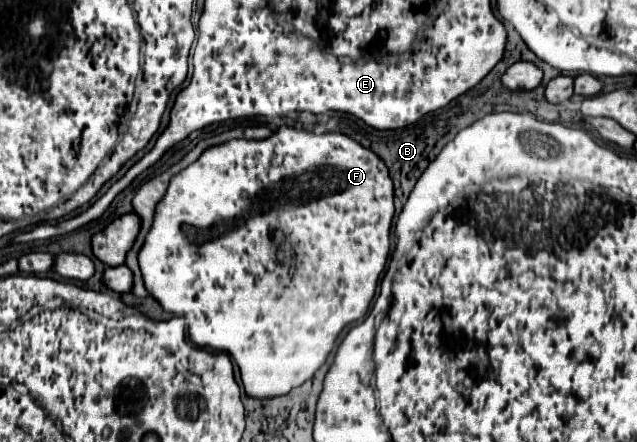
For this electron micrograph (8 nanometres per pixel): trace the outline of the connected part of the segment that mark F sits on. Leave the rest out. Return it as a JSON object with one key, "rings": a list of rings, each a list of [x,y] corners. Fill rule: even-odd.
{"rings":[[[281,127],[277,133],[273,133],[269,139],[263,141],[247,141],[247,139],[233,139],[225,145],[217,145],[207,149],[193,165],[189,165],[185,171],[175,175],[169,183],[167,195],[161,199],[155,211],[155,221],[153,229],[145,239],[145,245],[139,251],[139,267],[143,271],[143,281],[149,293],[163,305],[165,311],[173,315],[181,315],[189,323],[189,333],[191,341],[199,347],[211,347],[213,351],[225,351],[231,353],[235,363],[241,369],[241,379],[247,395],[267,399],[267,397],[277,397],[289,393],[293,387],[303,385],[307,379],[313,377],[313,373],[325,363],[327,355],[331,353],[337,335],[341,329],[353,321],[357,321],[357,307],[361,305],[363,297],[343,297],[341,305],[329,307],[327,309],[327,291],[371,291],[371,299],[377,289],[379,275],[385,269],[387,257],[389,257],[389,233],[391,233],[391,219],[393,219],[395,207],[393,207],[393,183],[389,177],[389,171],[385,163],[369,149],[361,147],[353,139],[341,133],[307,133],[299,131],[293,127]],[[281,229],[285,233],[285,239],[297,249],[297,255],[291,259],[289,265],[281,265],[275,251],[273,251],[273,241],[271,241],[271,231]],[[193,285],[195,299],[187,299],[187,287]]]}

